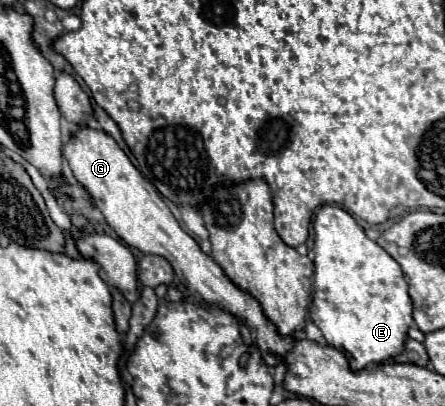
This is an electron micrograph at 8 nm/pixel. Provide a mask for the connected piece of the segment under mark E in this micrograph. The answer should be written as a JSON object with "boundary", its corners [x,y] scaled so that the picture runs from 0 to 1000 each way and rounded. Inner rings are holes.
{"boundary":[[[726,505],[708,530],[708,603],[703,603],[703,722],[694,776],[699,791],[717,805],[730,840],[784,879],[793,914],[820,909],[829,894],[861,894],[879,879],[892,879],[906,865],[915,810],[928,796],[924,766],[928,746],[915,722],[919,702],[892,643],[865,623],[843,594],[834,594],[798,539],[757,505]]]}

